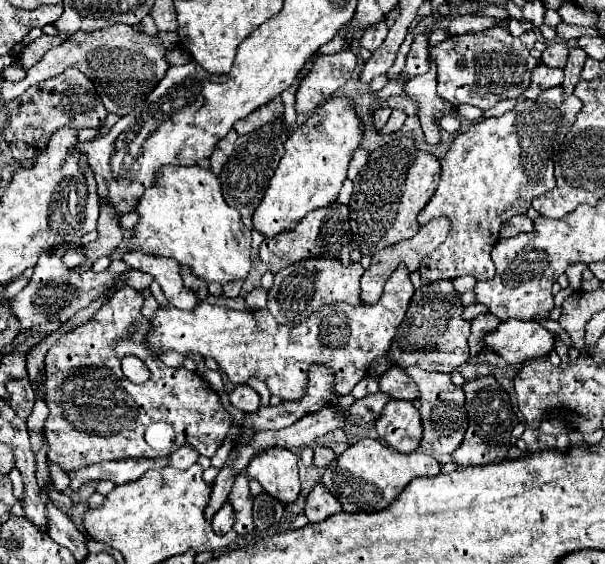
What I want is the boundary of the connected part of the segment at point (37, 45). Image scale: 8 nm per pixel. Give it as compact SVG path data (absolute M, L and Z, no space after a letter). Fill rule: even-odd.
M43 34L43 36L37 38L37 40L33 40L33 42L25 48L25 52L21 54L21 64L23 64L23 68L29 68L29 66L33 66L35 62L39 62L41 56L43 56L47 50L59 46L63 40L67 40L67 38L65 38L65 36L47 36L47 34Z

